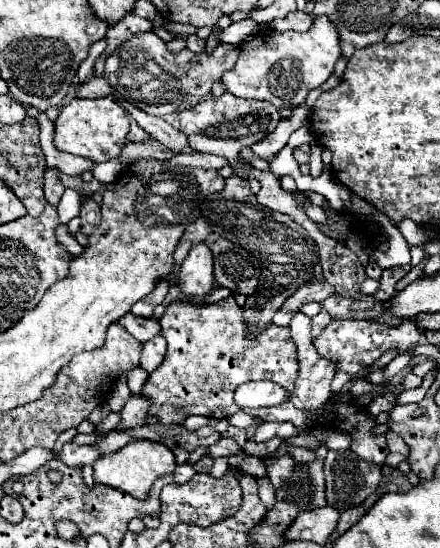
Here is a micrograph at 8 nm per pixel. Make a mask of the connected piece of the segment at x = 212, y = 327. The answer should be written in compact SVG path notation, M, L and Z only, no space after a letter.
M225 297L209 305L189 303L181 299L167 305L163 317L159 319L161 333L167 339L167 355L163 365L155 369L155 373L151 373L143 385L143 395L151 397L149 413L157 417L159 423L183 423L189 415L225 419L239 411L237 403L233 401L233 391L239 383L245 383L249 379L271 379L291 393L293 381L297 379L299 371L299 359L295 353L295 343L289 335L289 327L279 327L271 323L259 335L251 337L251 329L243 319L245 317L241 315L241 307L235 303L233 297Z

